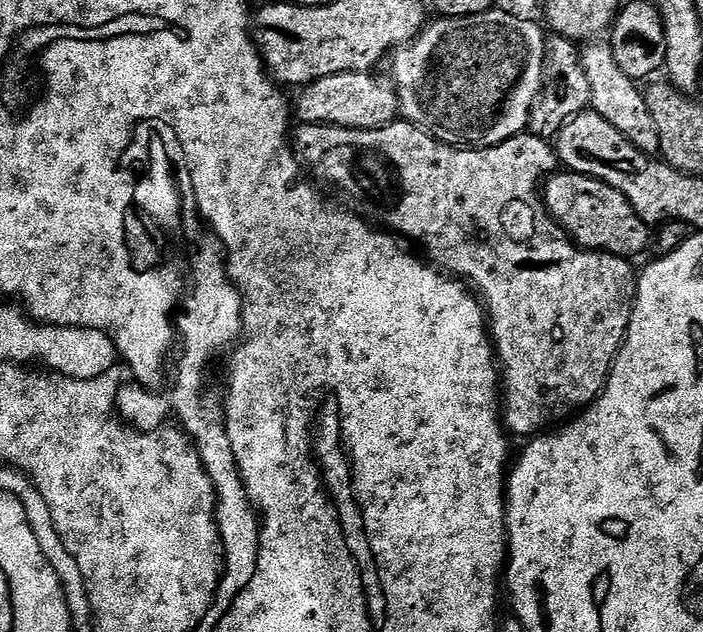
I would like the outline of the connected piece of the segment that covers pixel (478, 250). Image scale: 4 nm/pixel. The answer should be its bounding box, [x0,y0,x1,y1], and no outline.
[294,118,638,437]

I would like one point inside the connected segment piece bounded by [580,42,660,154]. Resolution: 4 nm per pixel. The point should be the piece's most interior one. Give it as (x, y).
(616, 97)

